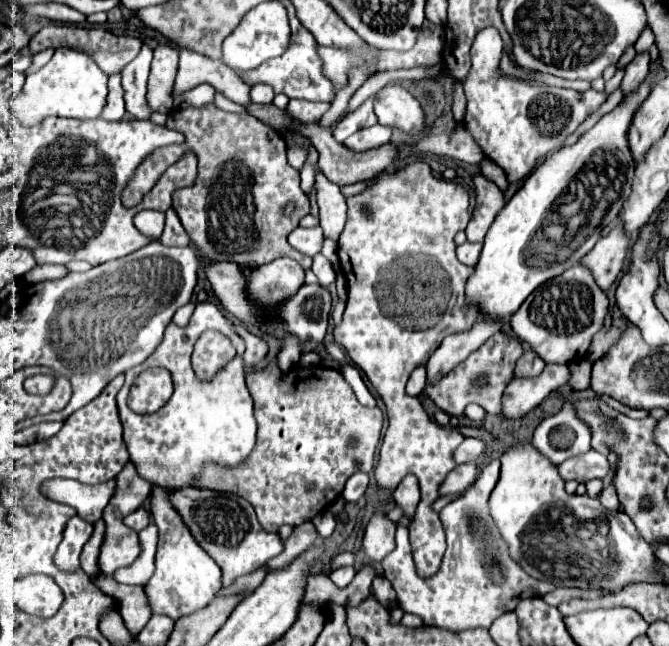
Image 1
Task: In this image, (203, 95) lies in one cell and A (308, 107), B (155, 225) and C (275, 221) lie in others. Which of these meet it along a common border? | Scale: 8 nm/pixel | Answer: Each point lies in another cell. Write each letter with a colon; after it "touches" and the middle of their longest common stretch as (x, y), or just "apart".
A: apart
B: apart
C: touches (193, 106)

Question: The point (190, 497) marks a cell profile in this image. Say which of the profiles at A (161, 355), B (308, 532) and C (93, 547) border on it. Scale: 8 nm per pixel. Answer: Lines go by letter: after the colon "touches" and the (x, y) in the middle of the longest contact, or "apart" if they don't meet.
A: touches (182, 487)
B: touches (278, 554)
C: apart

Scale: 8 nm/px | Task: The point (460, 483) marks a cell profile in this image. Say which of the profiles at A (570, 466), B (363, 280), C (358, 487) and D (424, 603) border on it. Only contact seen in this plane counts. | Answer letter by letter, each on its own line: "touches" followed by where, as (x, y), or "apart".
A: apart
B: touches (444, 478)
C: apart
D: touches (473, 481)

